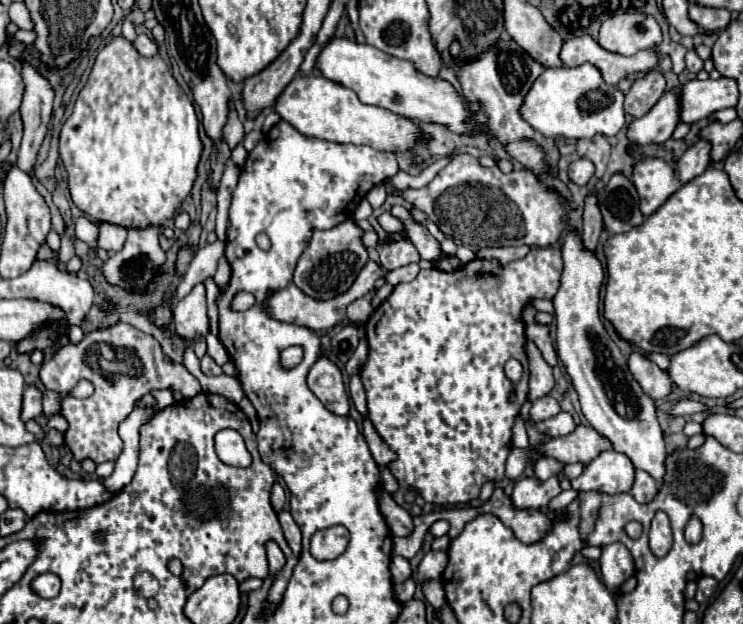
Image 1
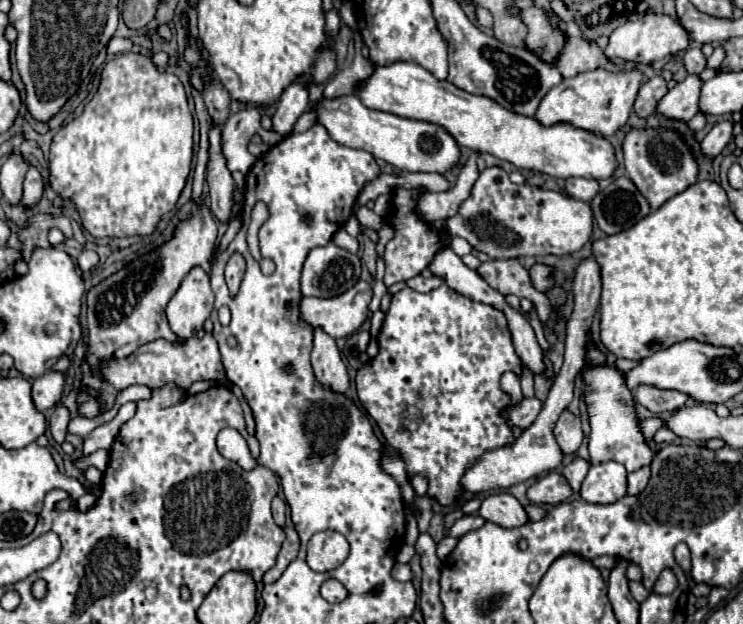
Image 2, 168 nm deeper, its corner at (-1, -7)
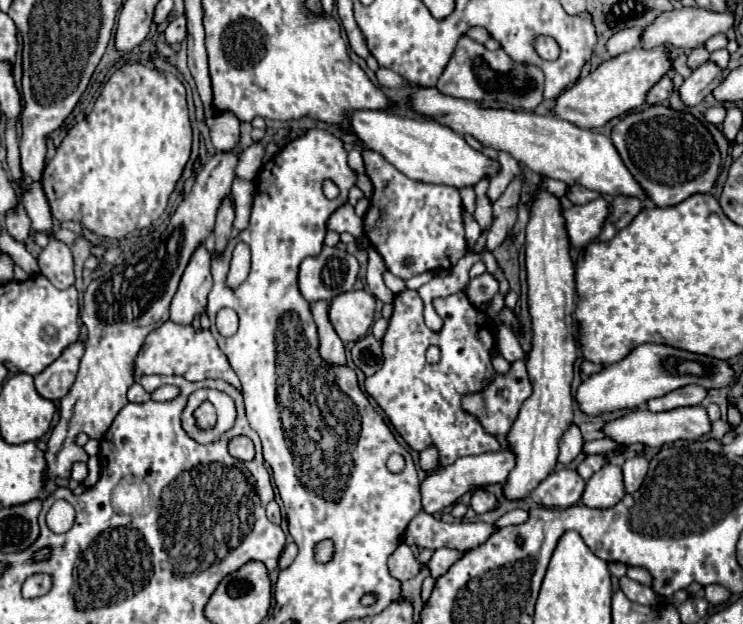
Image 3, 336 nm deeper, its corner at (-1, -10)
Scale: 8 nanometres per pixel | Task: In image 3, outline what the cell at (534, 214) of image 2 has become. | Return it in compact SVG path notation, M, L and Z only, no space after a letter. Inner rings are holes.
M598 197L586 205L572 205L562 211L566 221L566 233L572 247L584 247L600 235L600 223L604 223L604 215L608 215L606 199Z

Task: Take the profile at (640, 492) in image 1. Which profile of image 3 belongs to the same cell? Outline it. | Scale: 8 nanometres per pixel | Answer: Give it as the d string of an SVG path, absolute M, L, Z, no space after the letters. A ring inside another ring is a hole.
M632 457L622 465L622 471L624 471L626 493L634 493L634 491L638 491L638 487L642 485L642 481L648 473L648 461L644 457Z

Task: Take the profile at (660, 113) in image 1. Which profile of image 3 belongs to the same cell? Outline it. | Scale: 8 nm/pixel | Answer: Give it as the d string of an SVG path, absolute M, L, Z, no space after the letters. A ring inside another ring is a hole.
M706 61L696 71L692 71L692 75L688 79L684 79L684 83L680 87L682 103L686 107L694 107L694 105L702 103L702 99L706 95L710 95L714 87L720 85L722 77L724 77L724 71L720 71L714 63Z

